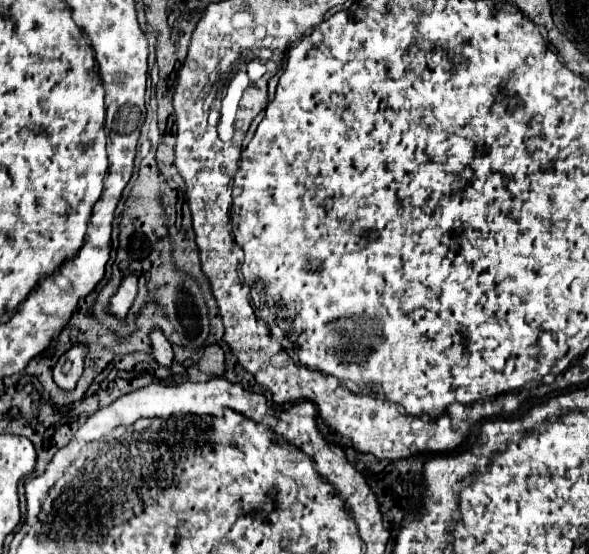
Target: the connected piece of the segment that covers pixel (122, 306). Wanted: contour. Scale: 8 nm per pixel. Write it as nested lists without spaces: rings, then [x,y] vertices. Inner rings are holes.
[[[134,275],[130,277],[124,277],[124,281],[120,283],[116,295],[112,297],[110,301],[110,313],[114,313],[118,319],[124,319],[130,305],[134,303],[134,297],[136,297],[136,285],[138,285],[138,279]]]

